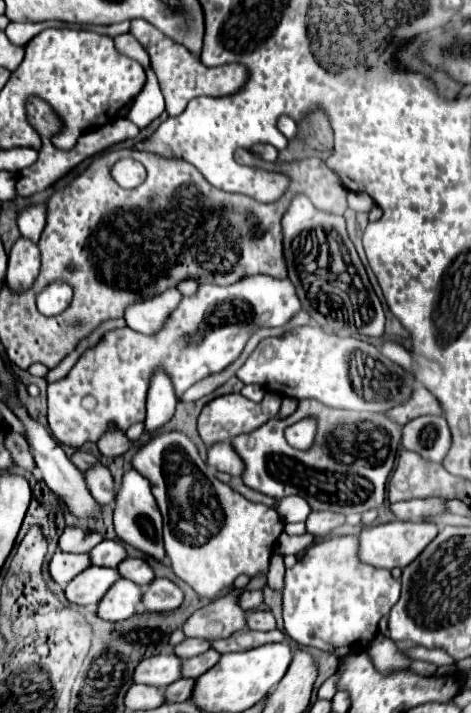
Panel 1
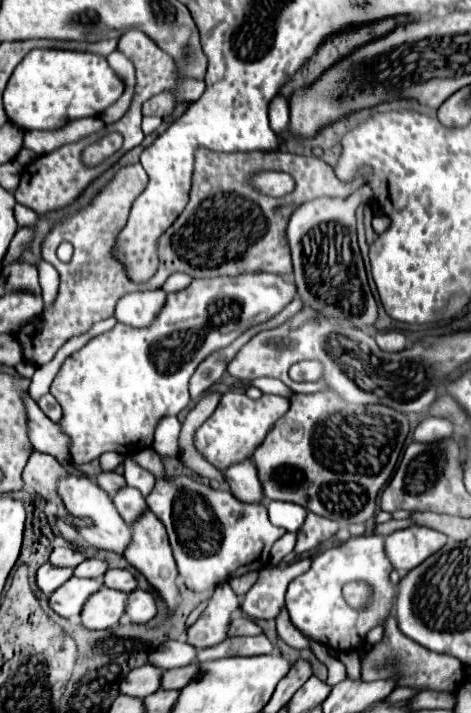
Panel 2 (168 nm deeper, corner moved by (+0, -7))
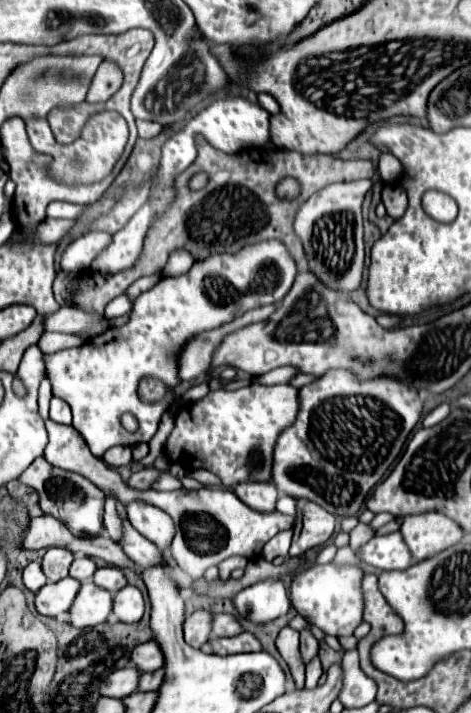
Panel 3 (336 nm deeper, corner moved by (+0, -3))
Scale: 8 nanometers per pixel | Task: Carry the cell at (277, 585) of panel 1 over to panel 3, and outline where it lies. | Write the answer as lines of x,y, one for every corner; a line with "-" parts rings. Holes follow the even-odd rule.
283,628
275,640
275,646
281,654
281,658
287,662
291,674
293,674
293,680
295,680
295,686
297,688
303,688
303,680
305,680
305,666
303,666
303,660
299,656
299,632
293,630
293,628

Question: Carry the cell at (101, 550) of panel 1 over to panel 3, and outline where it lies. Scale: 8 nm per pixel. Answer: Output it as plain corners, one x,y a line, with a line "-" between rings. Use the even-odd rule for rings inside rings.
75,558
71,564
71,570
69,570
69,576
83,582
83,580
91,578
95,570
97,570
97,566
91,558

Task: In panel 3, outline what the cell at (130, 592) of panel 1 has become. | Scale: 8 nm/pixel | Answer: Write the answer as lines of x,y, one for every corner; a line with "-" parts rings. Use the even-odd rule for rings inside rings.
87,580
81,584
79,596
75,596
75,602
69,610
69,622
75,628
91,628
103,624
111,614
111,606
111,592
95,586
93,580

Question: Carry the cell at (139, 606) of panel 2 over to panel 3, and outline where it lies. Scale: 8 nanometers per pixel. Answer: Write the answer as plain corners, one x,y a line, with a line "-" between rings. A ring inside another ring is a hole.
125,586
113,596
113,612
119,622
139,622
143,616
143,594
135,586

